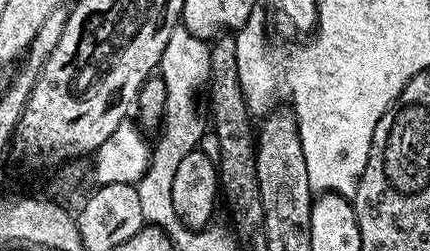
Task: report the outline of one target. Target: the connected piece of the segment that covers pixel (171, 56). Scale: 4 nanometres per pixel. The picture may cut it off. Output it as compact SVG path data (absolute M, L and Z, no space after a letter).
M177 27L161 51L157 70L158 76L165 83L165 111L161 122L163 134L159 142L154 142L145 175L141 175L135 186L137 199L141 202L141 215L144 222L150 223L153 215L175 216L173 211L173 179L177 175L177 166L185 160L185 155L196 152L203 141L203 132L208 132L209 125L199 114L201 90L209 79L209 55L211 46L202 37L195 37L190 31Z

